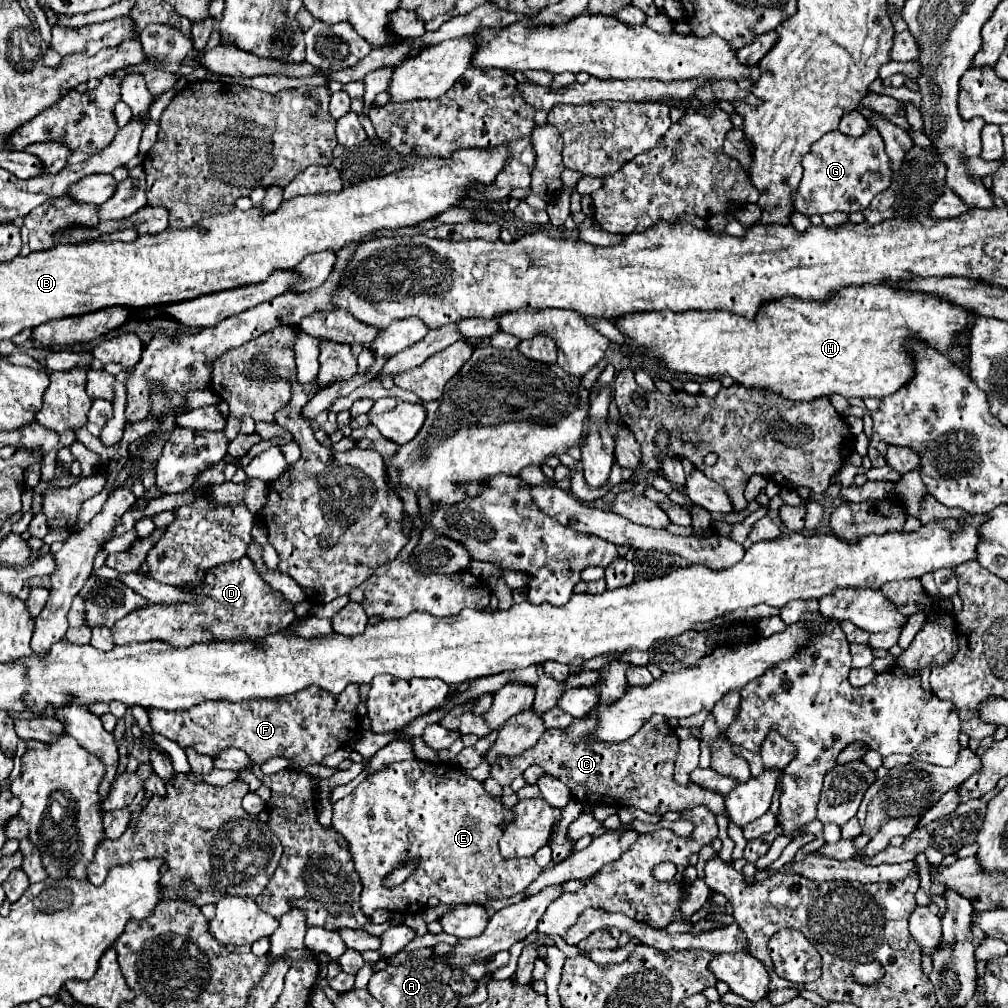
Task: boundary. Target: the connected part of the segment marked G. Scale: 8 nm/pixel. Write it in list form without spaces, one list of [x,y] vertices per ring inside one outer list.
[[[870,127],[862,137],[845,137],[838,130],[823,135],[802,157],[802,167],[804,177],[794,201],[796,211],[802,215],[864,211],[874,195],[886,191],[892,181],[892,161],[874,127]]]

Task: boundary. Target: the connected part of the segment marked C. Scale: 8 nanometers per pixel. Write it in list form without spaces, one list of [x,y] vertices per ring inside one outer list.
[[[612,661],[606,667],[602,667],[598,671],[600,681],[596,683],[600,699],[598,705],[586,717],[574,719],[572,725],[566,729],[552,729],[552,731],[546,729],[538,739],[538,743],[528,751],[524,751],[524,755],[498,759],[498,763],[492,765],[490,769],[490,777],[496,779],[502,787],[508,787],[518,775],[524,773],[526,767],[540,765],[544,771],[562,779],[570,787],[574,799],[578,799],[584,805],[586,803],[588,805],[610,803],[618,807],[634,805],[650,815],[664,815],[668,811],[684,811],[688,807],[706,805],[712,813],[726,813],[722,795],[702,789],[694,783],[680,787],[674,781],[672,773],[674,773],[678,737],[664,717],[648,719],[644,727],[624,743],[602,743],[600,739],[594,737],[598,727],[598,707],[612,705],[616,703],[616,699],[622,697],[622,693],[626,693],[628,689],[626,671],[630,667],[632,663],[626,661]]]

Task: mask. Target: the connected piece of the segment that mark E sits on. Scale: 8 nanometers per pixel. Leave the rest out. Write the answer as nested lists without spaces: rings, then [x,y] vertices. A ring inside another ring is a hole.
[[[414,759],[414,761],[390,763],[388,767],[376,771],[376,773],[370,775],[366,781],[362,781],[350,795],[346,795],[344,799],[336,801],[336,803],[334,803],[334,815],[332,815],[332,827],[334,827],[336,831],[340,831],[340,833],[348,839],[350,853],[352,853],[352,859],[354,859],[354,863],[356,863],[356,871],[358,871],[358,875],[360,875],[360,879],[362,879],[362,885],[364,885],[362,895],[360,895],[360,909],[362,909],[362,913],[364,913],[366,917],[370,917],[370,915],[372,915],[374,911],[378,911],[378,909],[384,909],[384,911],[394,913],[394,911],[400,911],[402,907],[408,907],[408,905],[410,905],[410,913],[418,913],[422,907],[426,907],[426,903],[428,903],[430,897],[436,897],[440,903],[484,903],[484,901],[488,901],[488,899],[512,897],[512,895],[524,891],[524,887],[528,887],[528,885],[542,873],[542,869],[536,865],[534,857],[504,859],[504,857],[500,855],[500,851],[498,851],[498,839],[500,839],[500,835],[502,835],[502,829],[500,829],[500,823],[502,823],[502,821],[512,821],[512,811],[510,811],[510,809],[504,809],[502,803],[500,803],[500,799],[490,797],[490,795],[484,791],[484,787],[482,787],[480,781],[470,779],[468,775],[460,773],[460,769],[458,769],[456,763],[428,763],[428,761],[418,761],[418,759]],[[412,855],[420,857],[420,867],[416,869],[416,875],[410,875],[410,877],[404,881],[404,885],[400,885],[400,887],[392,887],[392,889],[384,887],[384,885],[382,885],[384,875],[386,875],[392,867],[396,867],[396,863],[400,863],[404,857],[412,857]]]

